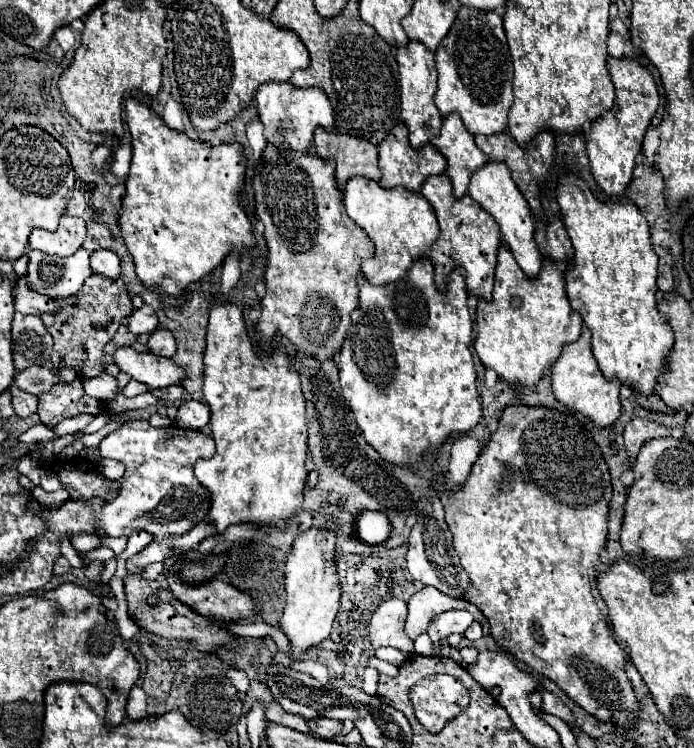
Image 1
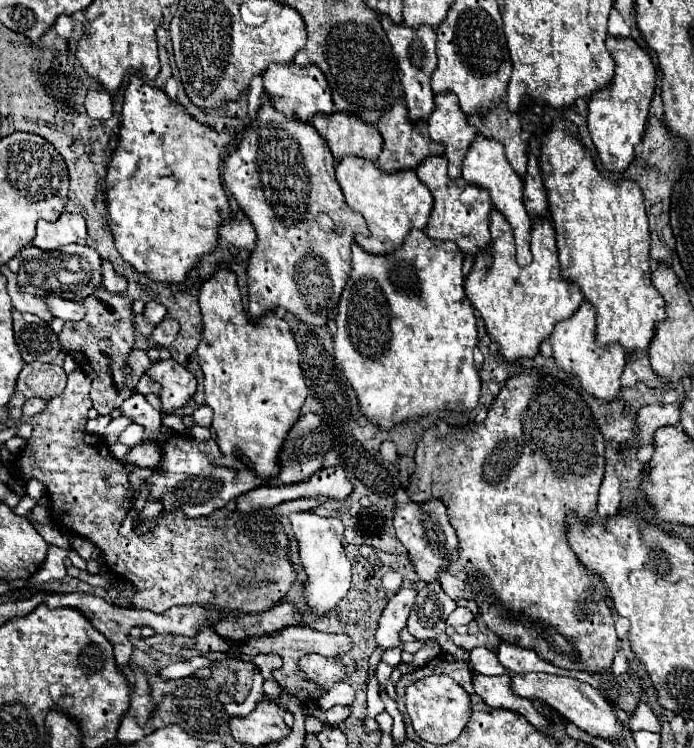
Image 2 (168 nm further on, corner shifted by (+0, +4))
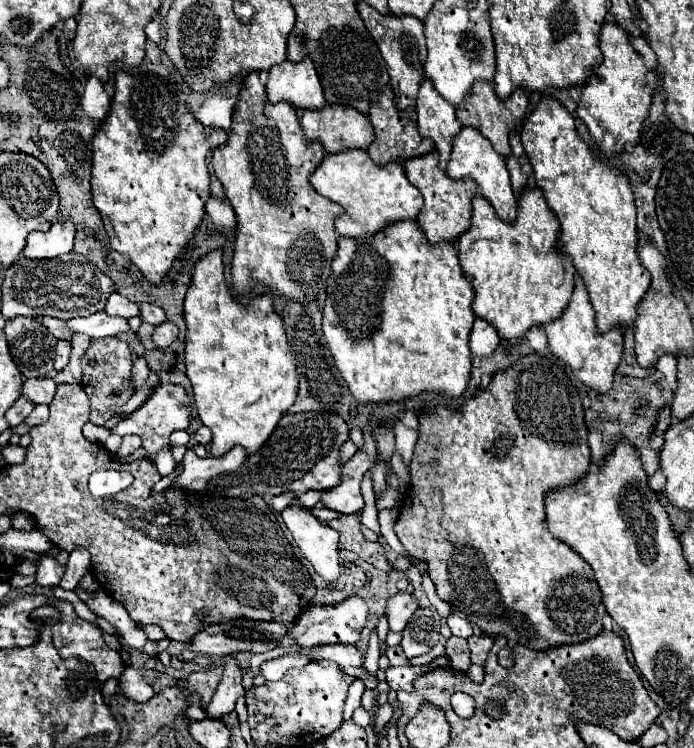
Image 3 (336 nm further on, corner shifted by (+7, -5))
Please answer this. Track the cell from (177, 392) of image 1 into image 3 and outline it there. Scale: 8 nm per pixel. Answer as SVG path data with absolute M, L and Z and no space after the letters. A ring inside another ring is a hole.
M139 356L133 360L133 384L135 388L139 388L149 376L149 366L147 366L147 360L145 356Z

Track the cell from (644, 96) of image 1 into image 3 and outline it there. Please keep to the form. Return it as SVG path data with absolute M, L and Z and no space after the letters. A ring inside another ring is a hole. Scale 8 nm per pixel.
M617 22L603 24L599 48L603 52L603 62L585 80L577 114L587 124L589 134L599 144L601 152L605 156L613 156L623 150L625 144L637 144L641 124L649 116L655 92L647 86L649 68L645 66L641 54L635 52L629 34Z

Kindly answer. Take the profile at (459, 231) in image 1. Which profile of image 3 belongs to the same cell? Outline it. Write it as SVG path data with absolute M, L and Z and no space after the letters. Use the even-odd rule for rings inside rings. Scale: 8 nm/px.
M437 152L409 158L403 166L405 166L409 182L419 188L419 192L423 194L423 200L425 200L425 204L417 216L417 222L419 222L421 230L425 232L427 240L431 244L437 244L441 240L449 240L449 242L457 240L471 224L471 198L477 194L477 184L473 182L473 178L467 178L467 176L461 180L449 178L437 166Z

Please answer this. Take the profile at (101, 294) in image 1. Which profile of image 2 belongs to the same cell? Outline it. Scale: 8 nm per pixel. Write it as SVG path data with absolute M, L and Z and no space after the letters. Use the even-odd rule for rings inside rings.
M104 287L94 289L88 297L80 299L86 307L86 317L80 321L66 321L60 339L60 351L74 357L78 367L92 379L90 397L100 415L110 415L112 409L118 409L124 399L132 395L124 387L122 367L126 355L134 345L134 327L132 327L132 303L124 293L110 293Z

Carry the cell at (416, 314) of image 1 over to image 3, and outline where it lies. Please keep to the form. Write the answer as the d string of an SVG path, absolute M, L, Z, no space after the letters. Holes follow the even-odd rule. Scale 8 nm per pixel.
M403 220L403 222L393 222L385 226L381 232L367 236L367 238L347 238L339 236L337 242L337 256L333 258L331 266L331 276L327 278L327 300L323 308L323 334L327 340L327 346L335 358L335 366L339 368L341 376L345 382L349 382L349 390L361 404L373 404L373 402L391 402L391 400L405 400L413 398L421 392L445 392L447 396L461 396L467 388L469 382L469 372L471 372L471 350L469 350L469 332L475 322L475 314L471 310L473 302L473 286L469 276L461 270L457 250L453 242L439 242L439 244L429 244L423 230L419 228L417 220Z

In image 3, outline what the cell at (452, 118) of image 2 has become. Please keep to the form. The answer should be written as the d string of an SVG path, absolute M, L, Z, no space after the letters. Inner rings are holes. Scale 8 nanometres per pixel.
M423 78L419 84L417 114L419 134L433 138L439 152L439 166L445 170L451 154L451 140L461 130L461 124L455 118L455 106L435 90L429 78Z

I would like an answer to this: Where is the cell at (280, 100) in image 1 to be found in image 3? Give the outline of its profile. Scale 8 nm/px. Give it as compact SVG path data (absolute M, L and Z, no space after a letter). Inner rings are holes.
M309 56L301 62L281 62L269 70L267 98L277 104L279 100L289 100L301 110L319 110L325 106L323 88L317 70Z

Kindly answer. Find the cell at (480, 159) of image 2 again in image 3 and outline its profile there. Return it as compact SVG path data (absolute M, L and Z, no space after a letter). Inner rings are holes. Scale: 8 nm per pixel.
M465 126L453 138L453 150L451 150L451 158L447 162L447 174L453 180L463 178L463 176L471 176L477 182L479 192L493 204L495 212L505 222L515 220L515 216L517 216L517 198L513 196L513 190L511 190L509 174L507 174L507 168L505 168L505 158L493 150L491 142L485 136L481 136L477 128Z

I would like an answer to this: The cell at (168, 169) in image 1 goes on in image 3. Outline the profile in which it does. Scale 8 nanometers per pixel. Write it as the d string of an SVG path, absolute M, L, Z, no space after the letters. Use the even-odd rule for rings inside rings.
M123 70L115 72L115 96L111 108L99 122L99 128L91 140L91 198L103 218L111 248L129 256L151 284L161 282L179 250L187 246L195 228L201 224L205 214L205 198L211 196L207 156L227 139L224 130L205 127L193 118L187 102L179 98L177 86L167 78L155 74L135 78Z

